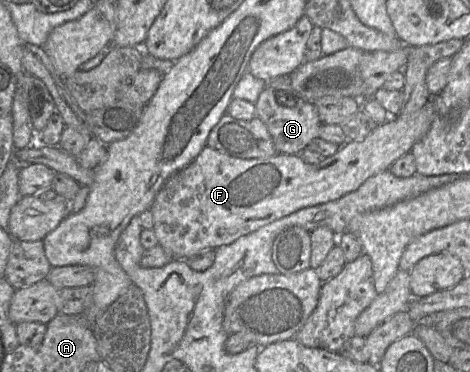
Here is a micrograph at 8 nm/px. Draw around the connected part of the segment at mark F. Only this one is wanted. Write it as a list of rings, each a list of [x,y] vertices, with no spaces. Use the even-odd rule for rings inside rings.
[[[430,98],[419,111],[389,118],[362,140],[347,141],[335,154],[318,164],[304,162],[299,154],[241,159],[205,145],[189,165],[173,174],[163,184],[149,207],[158,245],[172,259],[187,260],[202,251],[229,245],[238,238],[300,209],[339,199],[358,189],[368,178],[388,170],[398,158],[410,152],[413,145],[427,134],[434,118],[435,109]]]

